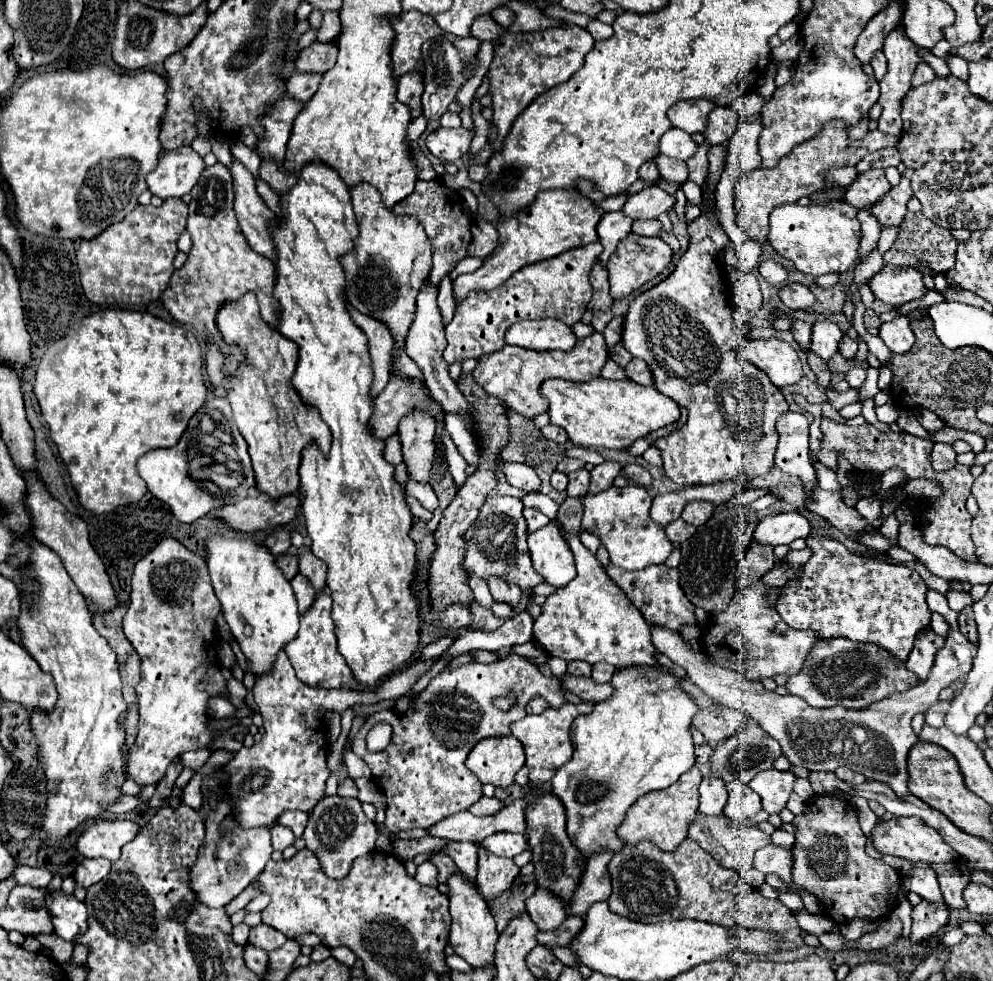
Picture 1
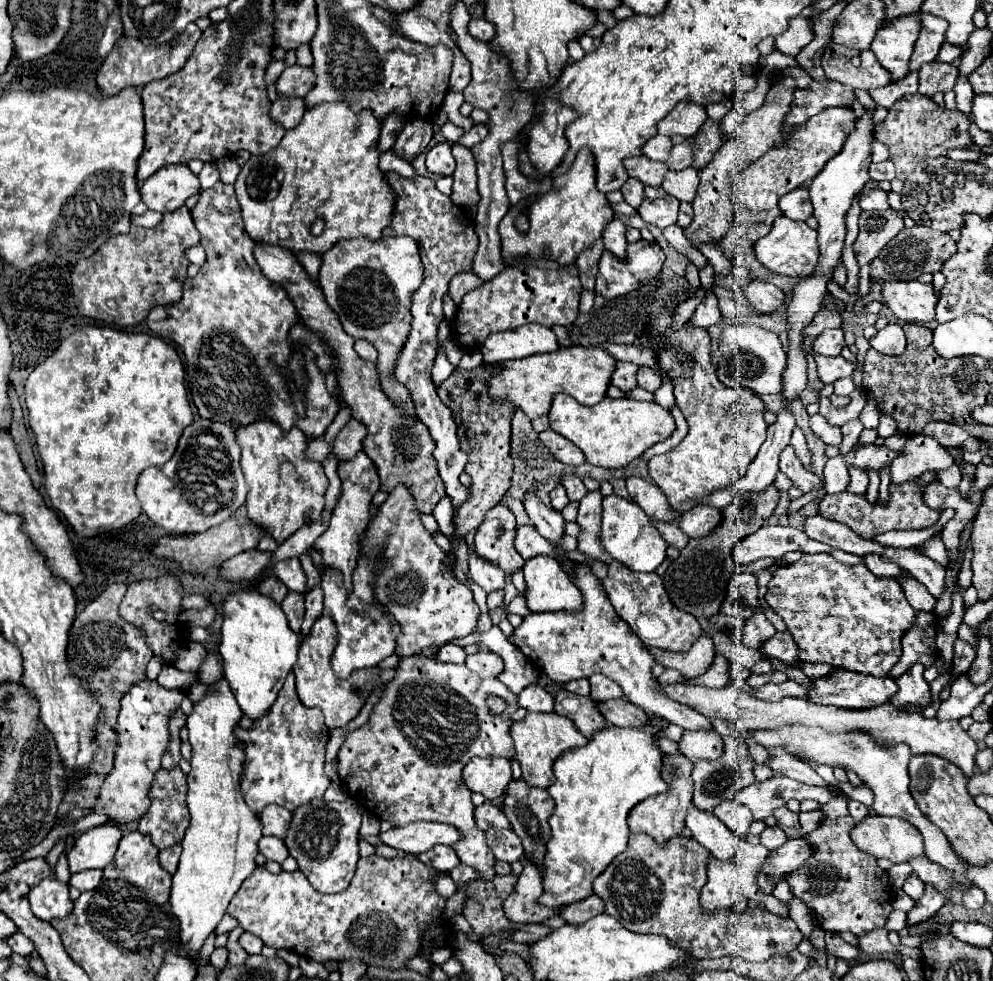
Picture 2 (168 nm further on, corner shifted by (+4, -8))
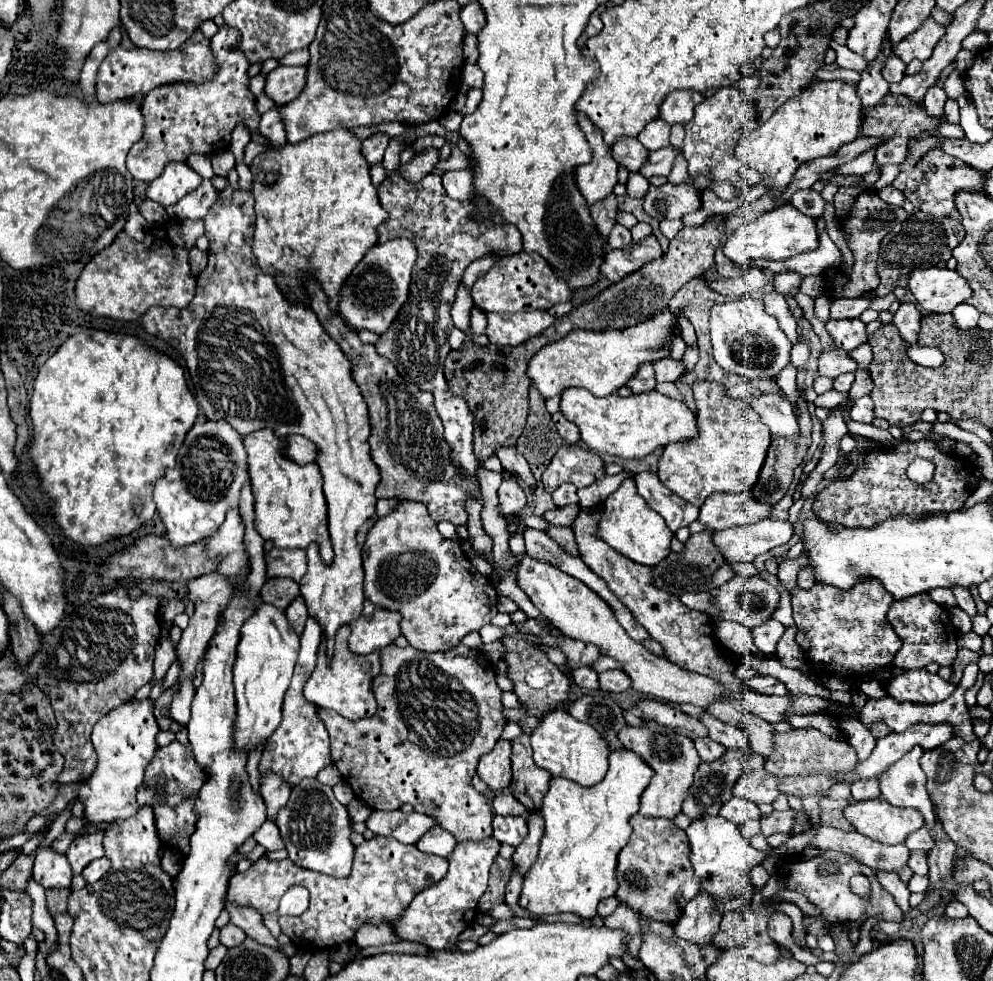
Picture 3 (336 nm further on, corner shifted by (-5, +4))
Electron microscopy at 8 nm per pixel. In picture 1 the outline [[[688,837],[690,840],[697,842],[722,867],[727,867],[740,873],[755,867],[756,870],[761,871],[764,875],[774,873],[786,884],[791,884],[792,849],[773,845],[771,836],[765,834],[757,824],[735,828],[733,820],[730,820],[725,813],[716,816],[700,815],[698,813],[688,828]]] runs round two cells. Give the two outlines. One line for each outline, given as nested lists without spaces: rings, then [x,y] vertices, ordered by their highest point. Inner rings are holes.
[[[725,813],[716,816],[695,815],[688,828],[688,837],[694,840],[716,860],[722,867],[727,867],[743,873],[754,865],[754,855],[757,850],[772,843],[771,836],[765,834],[759,825],[751,824],[749,827],[735,828],[733,820]]]
[[[768,844],[755,852],[753,867],[764,875],[774,873],[786,884],[791,884],[792,849]]]

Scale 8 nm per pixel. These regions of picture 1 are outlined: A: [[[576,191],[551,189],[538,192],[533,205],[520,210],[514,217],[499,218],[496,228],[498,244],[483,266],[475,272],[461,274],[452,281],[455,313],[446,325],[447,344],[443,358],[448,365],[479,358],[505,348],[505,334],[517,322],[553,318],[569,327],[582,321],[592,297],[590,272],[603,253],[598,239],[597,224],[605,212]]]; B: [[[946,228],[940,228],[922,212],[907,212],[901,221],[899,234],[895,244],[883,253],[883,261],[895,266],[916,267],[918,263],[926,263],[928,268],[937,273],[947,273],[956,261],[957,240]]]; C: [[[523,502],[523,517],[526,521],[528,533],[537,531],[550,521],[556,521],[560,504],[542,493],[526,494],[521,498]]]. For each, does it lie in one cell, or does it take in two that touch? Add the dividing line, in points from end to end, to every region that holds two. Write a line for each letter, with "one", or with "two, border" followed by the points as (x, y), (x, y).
A: two, border (598, 239), (529, 263), (493, 289), (470, 292), (456, 307)
B: one
C: two, border (524, 508), (526, 506), (537, 507), (550, 520)

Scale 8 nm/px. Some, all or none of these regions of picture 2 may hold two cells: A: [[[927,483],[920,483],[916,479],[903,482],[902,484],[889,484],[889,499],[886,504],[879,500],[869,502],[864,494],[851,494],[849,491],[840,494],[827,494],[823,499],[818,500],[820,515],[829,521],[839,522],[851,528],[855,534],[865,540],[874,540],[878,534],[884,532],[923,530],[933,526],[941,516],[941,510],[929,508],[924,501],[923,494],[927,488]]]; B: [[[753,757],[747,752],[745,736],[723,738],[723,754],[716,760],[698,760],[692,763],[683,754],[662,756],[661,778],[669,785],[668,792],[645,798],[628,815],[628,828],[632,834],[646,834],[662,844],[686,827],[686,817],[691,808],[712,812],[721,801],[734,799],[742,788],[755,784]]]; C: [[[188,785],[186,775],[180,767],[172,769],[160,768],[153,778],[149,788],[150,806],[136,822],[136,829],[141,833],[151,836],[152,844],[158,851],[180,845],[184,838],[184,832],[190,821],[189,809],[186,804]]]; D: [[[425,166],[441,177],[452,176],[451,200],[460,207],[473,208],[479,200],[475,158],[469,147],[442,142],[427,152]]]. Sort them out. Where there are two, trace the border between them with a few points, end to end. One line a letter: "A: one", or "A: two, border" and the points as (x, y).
A: one
B: two, border (694, 763), (691, 770), (693, 783), (692, 807)
C: one
D: two, border (452, 145), (451, 155), (455, 162), (452, 175)

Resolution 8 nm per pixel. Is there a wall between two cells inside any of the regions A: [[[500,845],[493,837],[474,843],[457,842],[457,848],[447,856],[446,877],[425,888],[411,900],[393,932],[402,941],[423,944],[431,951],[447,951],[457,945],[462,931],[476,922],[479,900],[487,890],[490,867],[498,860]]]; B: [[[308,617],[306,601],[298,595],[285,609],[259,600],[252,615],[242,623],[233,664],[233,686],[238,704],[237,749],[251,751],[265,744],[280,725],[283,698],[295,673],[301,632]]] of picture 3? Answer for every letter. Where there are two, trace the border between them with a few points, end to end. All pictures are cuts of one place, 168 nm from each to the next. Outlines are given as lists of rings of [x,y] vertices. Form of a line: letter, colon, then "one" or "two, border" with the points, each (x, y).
A: one
B: two, border (285, 609), (287, 620), (300, 635)

